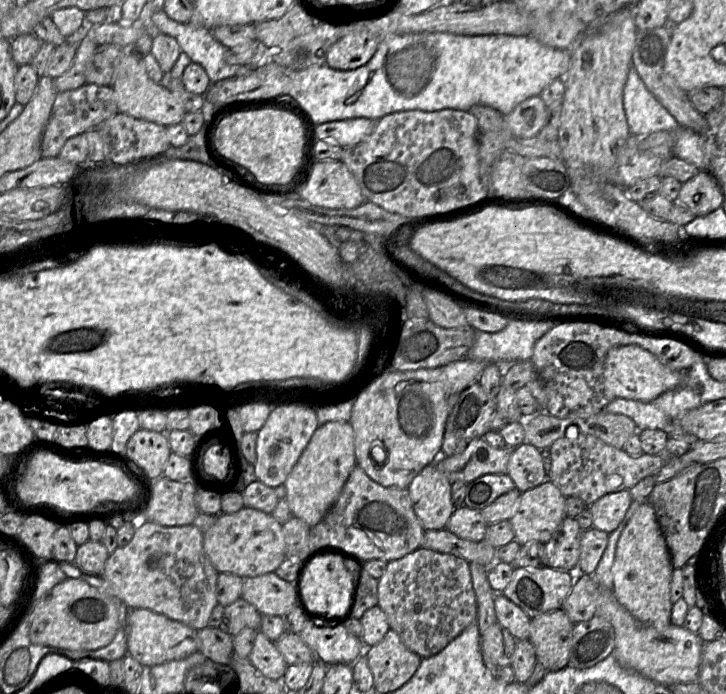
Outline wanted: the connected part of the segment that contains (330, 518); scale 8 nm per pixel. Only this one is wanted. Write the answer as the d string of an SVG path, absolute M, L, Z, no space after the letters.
M356 465L335 504L318 524L310 528L309 551L339 546L364 561L389 562L422 547L424 534L425 529L415 514L408 489L384 487Z

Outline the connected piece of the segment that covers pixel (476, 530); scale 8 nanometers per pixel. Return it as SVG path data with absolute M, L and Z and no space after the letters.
M463 505L454 510L445 529L459 538L481 542L485 539L487 528L481 511Z

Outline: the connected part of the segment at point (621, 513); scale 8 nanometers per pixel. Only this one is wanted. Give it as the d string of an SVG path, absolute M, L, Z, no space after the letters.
M629 490L609 493L590 507L593 528L612 533L624 519L633 499Z

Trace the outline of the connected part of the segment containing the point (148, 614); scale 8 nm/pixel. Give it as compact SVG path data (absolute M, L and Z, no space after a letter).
M130 609L128 654L142 666L154 666L188 657L197 651L197 631L148 609Z

